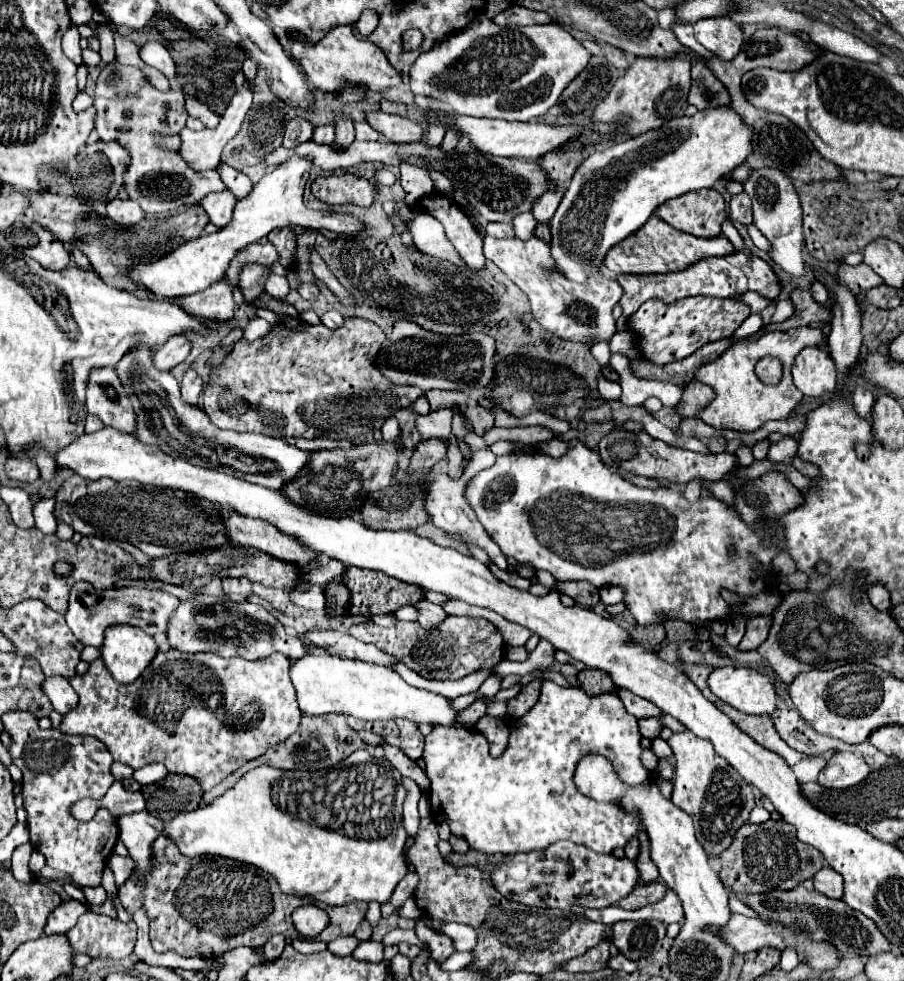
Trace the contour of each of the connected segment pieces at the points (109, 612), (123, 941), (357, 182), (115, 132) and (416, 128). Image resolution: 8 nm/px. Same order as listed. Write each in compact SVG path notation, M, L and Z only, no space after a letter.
M78 581L70 591L70 605L66 611L66 623L76 635L76 639L84 645L102 647L104 631L110 625L136 625L150 635L164 633L168 627L168 619L172 611L180 605L180 599L166 591L150 591L140 587L122 587L122 589L96 589L88 581Z
M84 913L74 929L66 933L70 947L94 959L124 959L136 945L134 921L122 923L98 913Z
M354 173L318 177L313 181L311 190L316 199L328 205L352 203L370 207L378 195L378 189L368 179Z
M144 83L138 93L128 93L124 97L116 95L114 99L98 97L94 101L94 129L100 141L116 141L128 149L130 165L124 173L124 189L128 197L136 199L142 211L148 215L168 215L174 209L196 205L212 191L226 189L218 171L194 171L182 159L180 151L158 145L158 137L178 135L186 127L188 113L184 109L184 101L182 91L158 91L152 83Z
M376 109L376 111L366 111L364 119L374 131L380 133L380 139L390 143L398 143L398 145L414 143L424 137L424 129L420 127L420 123L402 115L390 115Z

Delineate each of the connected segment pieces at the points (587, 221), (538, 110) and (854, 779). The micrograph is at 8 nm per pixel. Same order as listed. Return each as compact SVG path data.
M724 107L724 111L698 111L694 117L678 117L656 131L648 131L640 137L632 137L592 151L574 173L558 205L558 211L550 219L552 239L548 247L550 257L554 259L554 267L548 271L560 273L574 283L584 283L590 273L602 271L606 253L636 233L662 203L690 191L712 187L720 177L728 175L736 163L742 163L752 149L750 137L752 131L740 123L736 111L732 107Z
M480 17L464 31L458 31L440 43L436 43L430 51L422 53L414 67L410 69L410 89L414 95L424 95L436 101L450 105L460 115L472 117L492 117L506 121L532 121L544 115L552 105L556 105L564 87L588 65L590 53L584 49L580 41L568 35L562 27L556 25L496 25L488 17Z
M834 753L826 771L820 771L818 783L828 789L848 789L864 781L870 773L868 763L854 753Z

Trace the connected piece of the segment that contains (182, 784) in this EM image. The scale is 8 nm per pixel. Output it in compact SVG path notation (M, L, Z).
M168 775L164 781L160 781L156 785L142 787L142 791L144 791L144 797L148 801L148 811L154 811L154 817L158 817L162 821L176 817L180 811L192 811L202 801L200 783L194 777L188 777L188 775Z

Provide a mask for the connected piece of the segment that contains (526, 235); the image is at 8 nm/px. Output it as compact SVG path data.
M520 213L514 217L514 229L518 239L530 239L534 227L536 227L536 221L532 219L532 213Z

